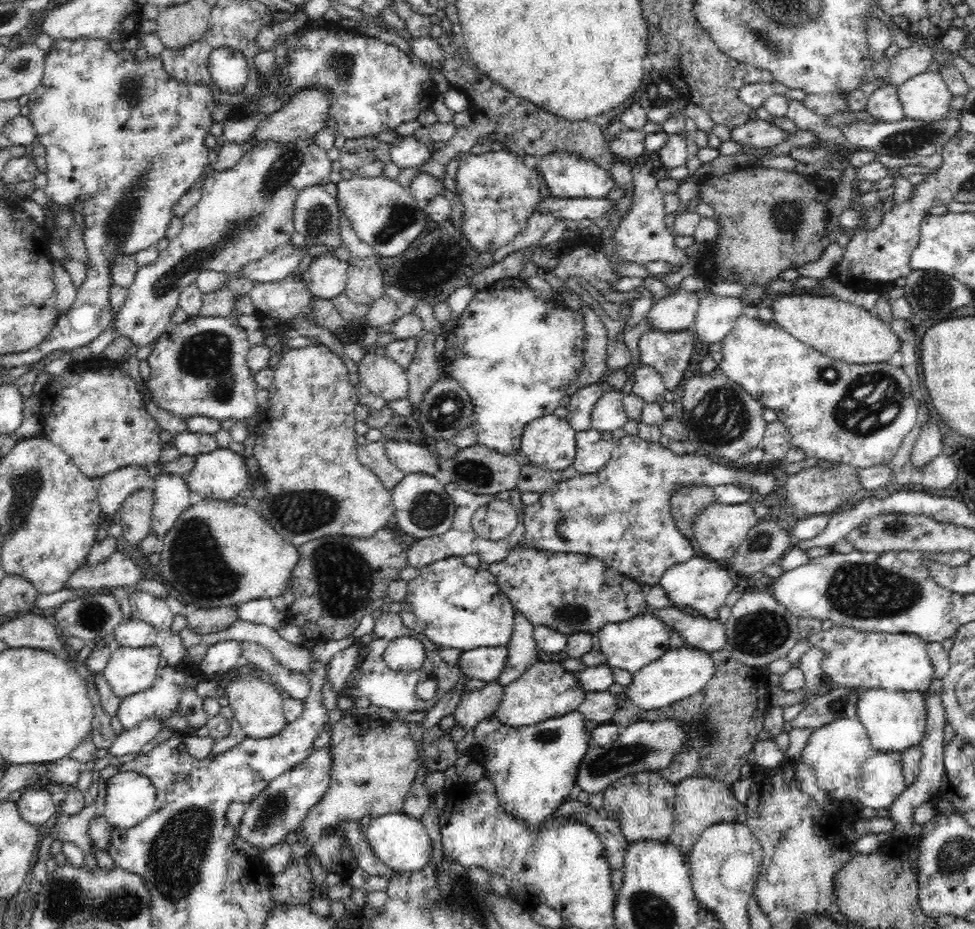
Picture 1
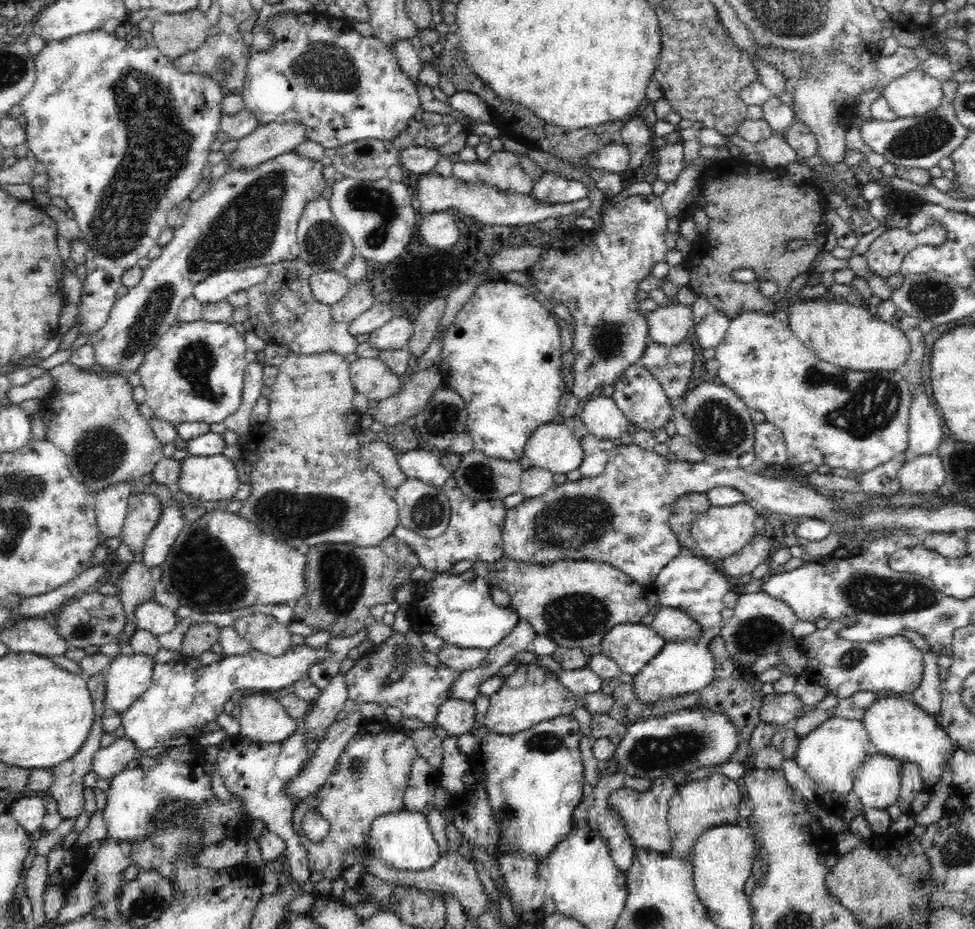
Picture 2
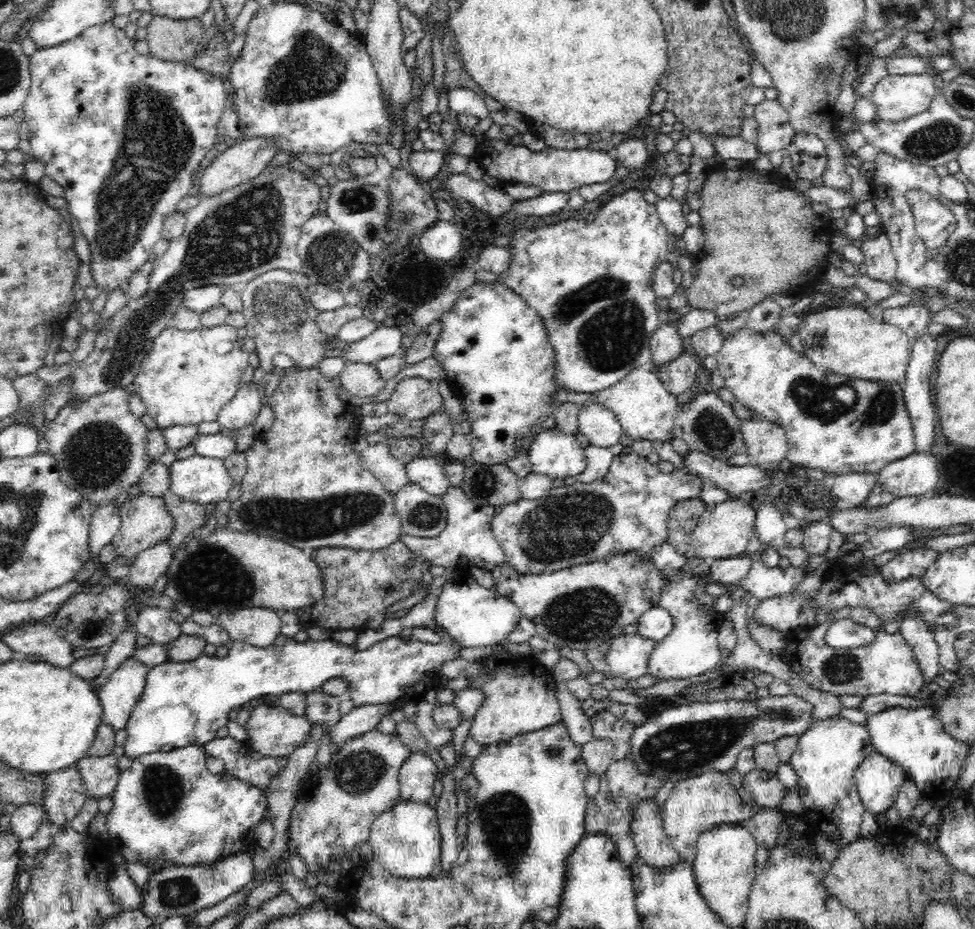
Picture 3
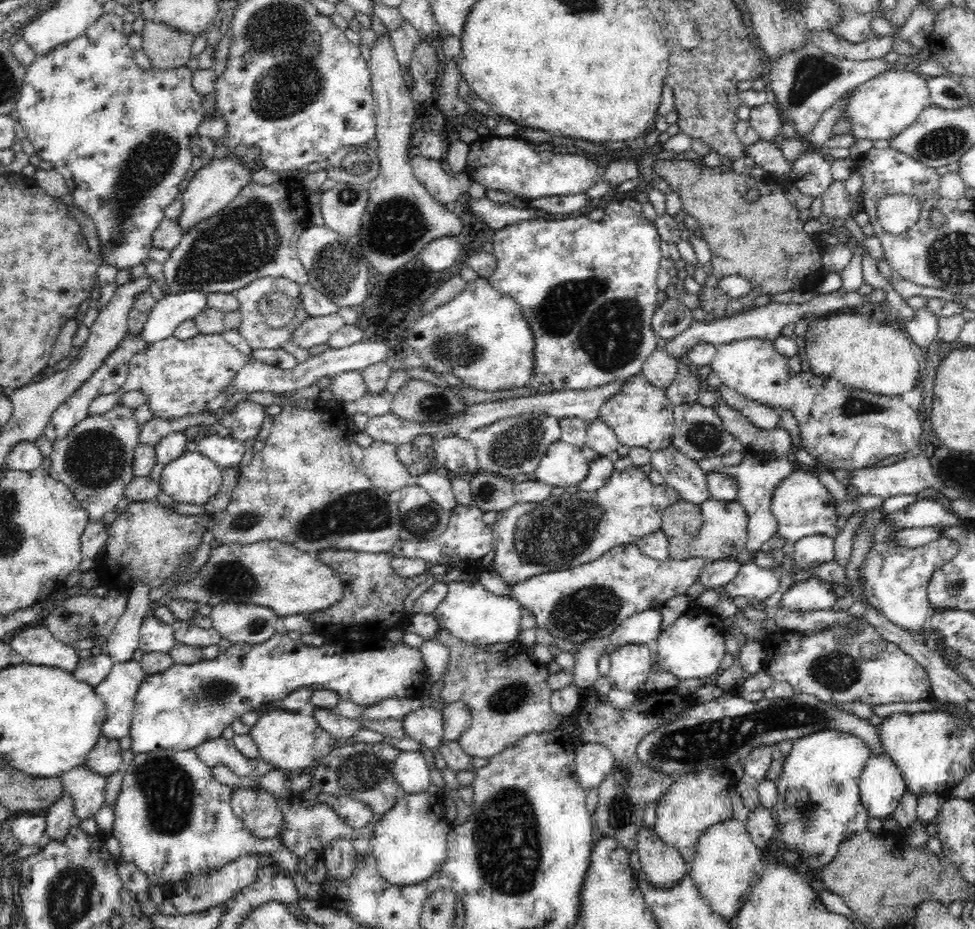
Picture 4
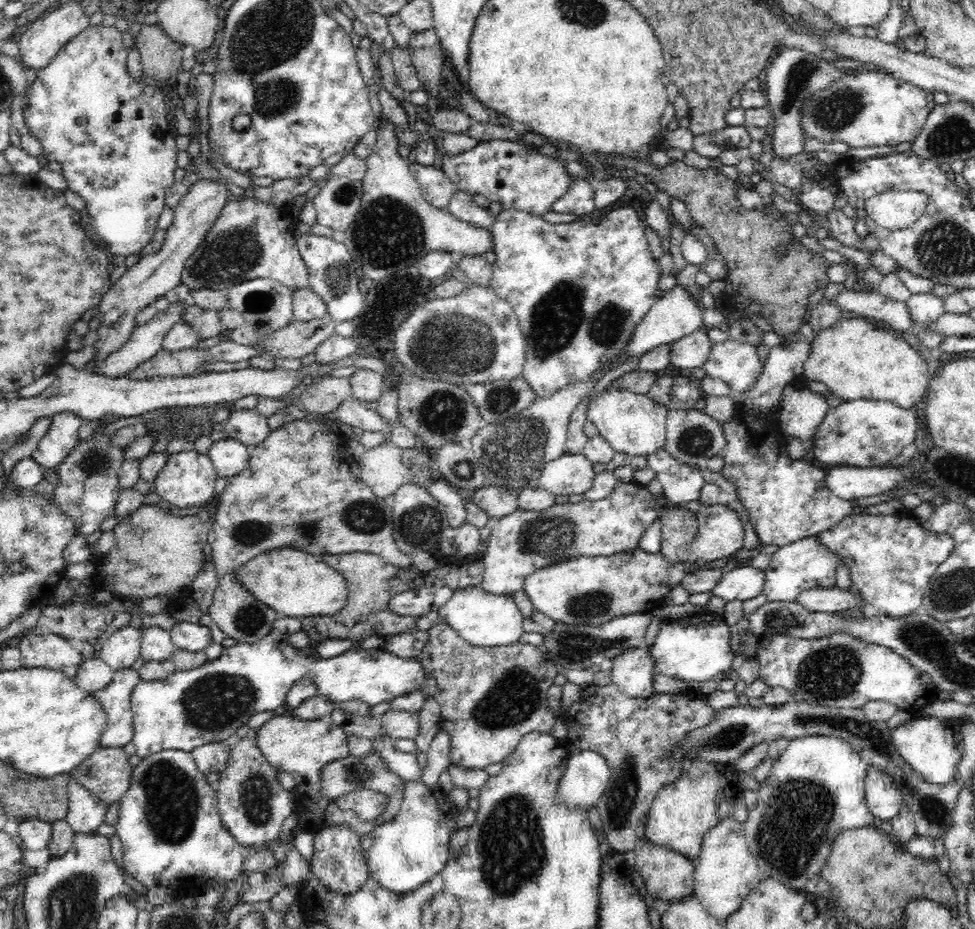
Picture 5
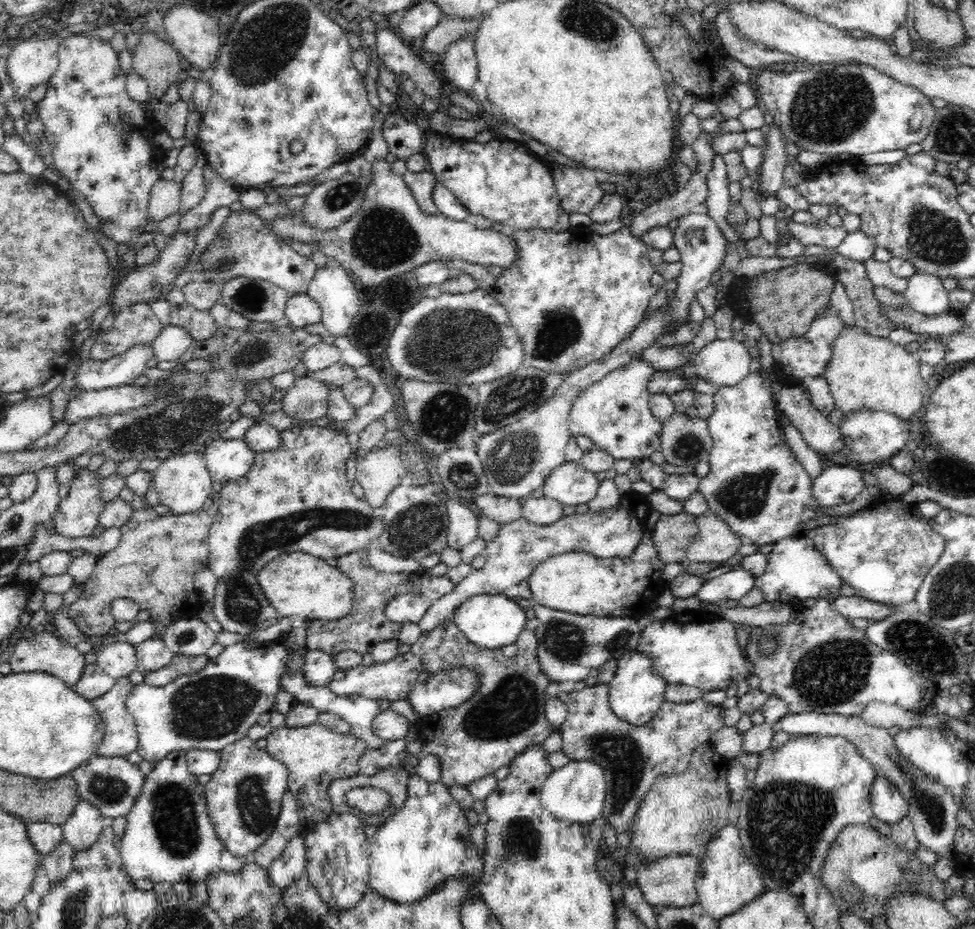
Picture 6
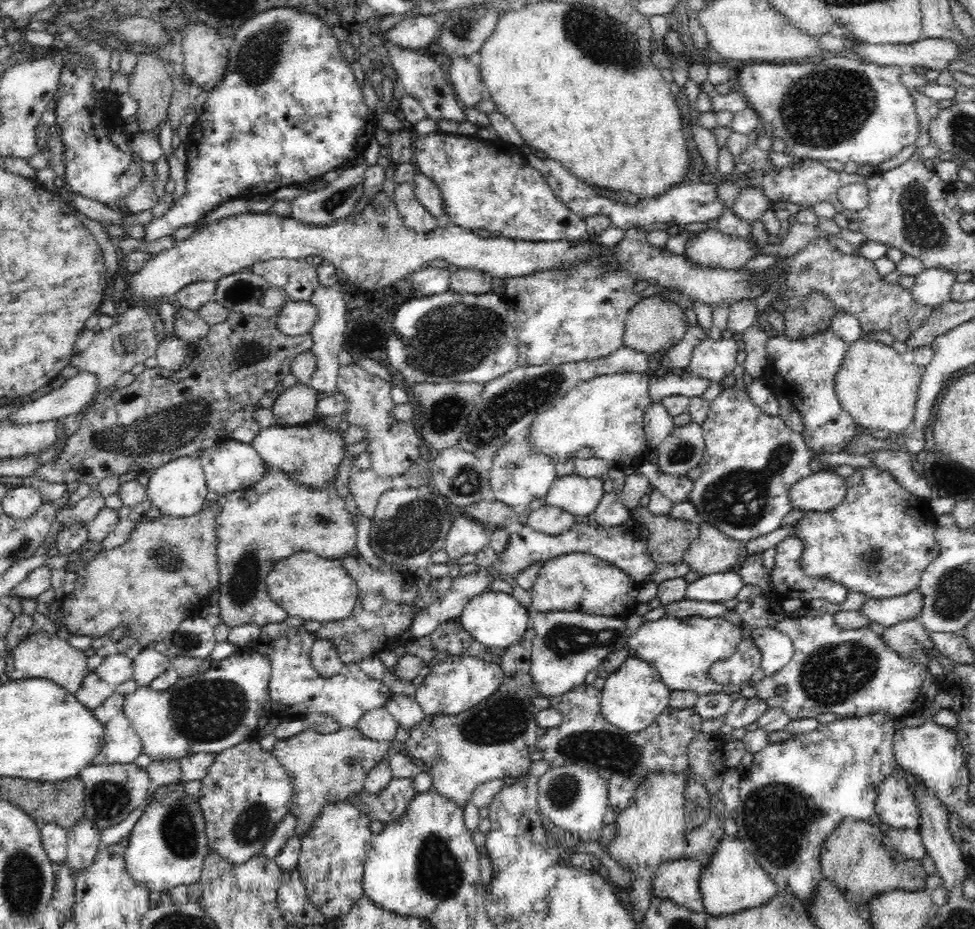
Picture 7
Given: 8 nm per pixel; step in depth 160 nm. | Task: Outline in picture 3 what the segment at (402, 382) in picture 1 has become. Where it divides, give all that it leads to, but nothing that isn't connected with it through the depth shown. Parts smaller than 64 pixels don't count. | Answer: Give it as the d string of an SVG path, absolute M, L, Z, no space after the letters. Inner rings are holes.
M346 362L338 377L343 388L358 398L378 396L386 386L376 365Z

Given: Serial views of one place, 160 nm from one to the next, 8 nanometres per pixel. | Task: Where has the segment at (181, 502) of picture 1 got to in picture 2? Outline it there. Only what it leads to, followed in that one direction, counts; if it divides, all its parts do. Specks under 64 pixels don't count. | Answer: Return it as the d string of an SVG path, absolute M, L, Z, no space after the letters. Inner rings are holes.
M170 500L169 506L163 505L162 516L158 525L151 530L151 536L145 541L145 547L138 559L151 569L160 566L168 556L172 543L185 525L182 517L182 502Z

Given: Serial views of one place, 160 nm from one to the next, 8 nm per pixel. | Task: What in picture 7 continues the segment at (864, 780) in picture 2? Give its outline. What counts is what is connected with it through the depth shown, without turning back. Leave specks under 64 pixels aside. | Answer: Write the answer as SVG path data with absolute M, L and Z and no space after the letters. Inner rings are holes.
M895 771L880 783L875 812L890 828L918 830L921 820L918 799L909 784Z

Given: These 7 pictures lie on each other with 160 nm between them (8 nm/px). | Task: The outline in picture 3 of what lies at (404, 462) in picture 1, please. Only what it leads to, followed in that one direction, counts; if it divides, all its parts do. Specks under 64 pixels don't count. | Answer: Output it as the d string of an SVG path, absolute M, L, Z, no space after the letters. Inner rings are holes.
M434 456L416 457L404 465L410 482L420 485L428 494L442 496L450 486L444 467Z

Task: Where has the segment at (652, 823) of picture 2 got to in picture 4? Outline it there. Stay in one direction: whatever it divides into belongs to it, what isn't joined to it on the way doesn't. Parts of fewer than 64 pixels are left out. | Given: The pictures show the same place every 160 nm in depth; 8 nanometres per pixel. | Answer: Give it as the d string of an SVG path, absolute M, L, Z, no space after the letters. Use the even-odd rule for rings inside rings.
M643 824L639 828L636 844L641 869L654 889L673 889L685 874L690 873L683 856L676 849L665 845L652 827Z

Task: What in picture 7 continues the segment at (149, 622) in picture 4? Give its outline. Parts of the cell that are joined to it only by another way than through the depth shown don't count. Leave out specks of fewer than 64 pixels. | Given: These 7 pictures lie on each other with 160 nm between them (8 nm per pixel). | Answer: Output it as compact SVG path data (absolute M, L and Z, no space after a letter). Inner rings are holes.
M156 648L144 650L133 660L133 680L138 687L150 687L150 684L171 666L169 661L169 657L158 652Z

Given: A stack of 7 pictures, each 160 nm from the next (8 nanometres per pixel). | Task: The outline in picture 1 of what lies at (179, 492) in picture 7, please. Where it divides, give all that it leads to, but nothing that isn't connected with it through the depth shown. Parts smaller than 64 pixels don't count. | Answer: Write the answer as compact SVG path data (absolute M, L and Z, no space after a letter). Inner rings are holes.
M218 447L208 454L199 454L195 457L192 470L185 476L186 484L191 490L190 505L196 505L208 498L214 498L214 501L236 498L242 490L249 488L248 480L250 480L250 474L244 457L230 450L229 447Z

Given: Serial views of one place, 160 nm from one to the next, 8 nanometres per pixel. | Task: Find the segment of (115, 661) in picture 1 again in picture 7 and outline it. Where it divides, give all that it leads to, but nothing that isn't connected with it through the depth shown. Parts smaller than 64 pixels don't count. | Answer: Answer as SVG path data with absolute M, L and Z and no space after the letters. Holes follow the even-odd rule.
M113 693L100 706L92 709L104 727L104 747L92 765L127 765L143 753L138 733L124 714L122 694Z

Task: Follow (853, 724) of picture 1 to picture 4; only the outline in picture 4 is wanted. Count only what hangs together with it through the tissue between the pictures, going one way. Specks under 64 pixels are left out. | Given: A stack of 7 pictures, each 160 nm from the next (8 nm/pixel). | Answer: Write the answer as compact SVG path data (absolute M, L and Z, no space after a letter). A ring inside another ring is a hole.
M830 729L810 733L793 742L790 755L784 760L782 774L776 778L778 798L770 809L772 817L776 819L776 842L778 842L778 856L796 868L798 854L806 854L810 860L810 870L816 870L832 862L836 856L840 842L850 834L867 830L866 823L871 817L862 804L860 798L859 778L866 761L872 755L862 740L852 733L841 733L840 730Z

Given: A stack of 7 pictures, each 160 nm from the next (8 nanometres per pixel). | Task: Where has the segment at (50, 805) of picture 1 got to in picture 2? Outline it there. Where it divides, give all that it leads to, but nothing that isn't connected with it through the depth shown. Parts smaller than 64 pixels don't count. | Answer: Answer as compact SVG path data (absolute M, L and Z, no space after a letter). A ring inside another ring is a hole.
M33 793L30 796L21 796L12 805L10 812L25 831L30 834L36 832L47 814L44 794Z

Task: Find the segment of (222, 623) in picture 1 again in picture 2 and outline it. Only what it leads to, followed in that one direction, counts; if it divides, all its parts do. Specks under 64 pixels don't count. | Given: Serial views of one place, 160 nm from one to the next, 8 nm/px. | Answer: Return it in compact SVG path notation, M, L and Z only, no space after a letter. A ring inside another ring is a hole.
M192 624L182 638L184 645L180 657L198 658L219 640L220 626L216 624Z

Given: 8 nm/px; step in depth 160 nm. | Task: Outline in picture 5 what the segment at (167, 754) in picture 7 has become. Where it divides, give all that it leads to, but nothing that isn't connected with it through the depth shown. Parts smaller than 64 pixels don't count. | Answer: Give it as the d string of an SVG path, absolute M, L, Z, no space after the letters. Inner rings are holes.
M271 632L254 643L242 642L230 648L224 647L222 655L217 660L206 661L194 670L175 671L164 680L138 682L131 696L136 755L142 760L164 750L192 753L200 746L228 741L229 736L246 725L254 714L276 711L278 706L283 708L282 700L285 700L290 688L305 677L310 677L319 695L327 696L331 702L348 702L349 699L356 699L370 703L372 707L380 702L393 701L397 696L422 690L426 680L421 662L412 658L399 658L383 649L348 650L340 656L323 660L315 658L309 650L293 648L286 637Z

